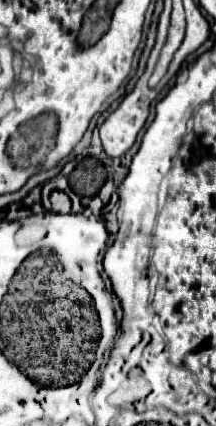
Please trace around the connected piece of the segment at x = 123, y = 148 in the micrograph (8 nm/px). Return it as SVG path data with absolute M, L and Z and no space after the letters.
M160 22L160 26L158 26L158 38L156 38L156 44L154 44L154 48L152 48L152 54L150 54L150 60L148 60L148 66L146 66L142 78L136 82L134 90L120 102L120 106L118 106L118 108L104 120L104 124L100 126L102 148L104 148L104 152L106 152L110 158L120 158L122 154L126 154L126 152L132 148L132 144L134 144L134 140L136 140L136 134L140 132L140 128L144 126L144 122L146 122L146 118L148 118L148 114L150 114L150 102L156 98L156 90L150 90L150 88L148 88L148 78L150 78L150 74L152 74L152 68L154 68L154 64L156 64L156 58L158 58L158 52L160 52L164 40L166 40L166 30L162 30L162 22Z

